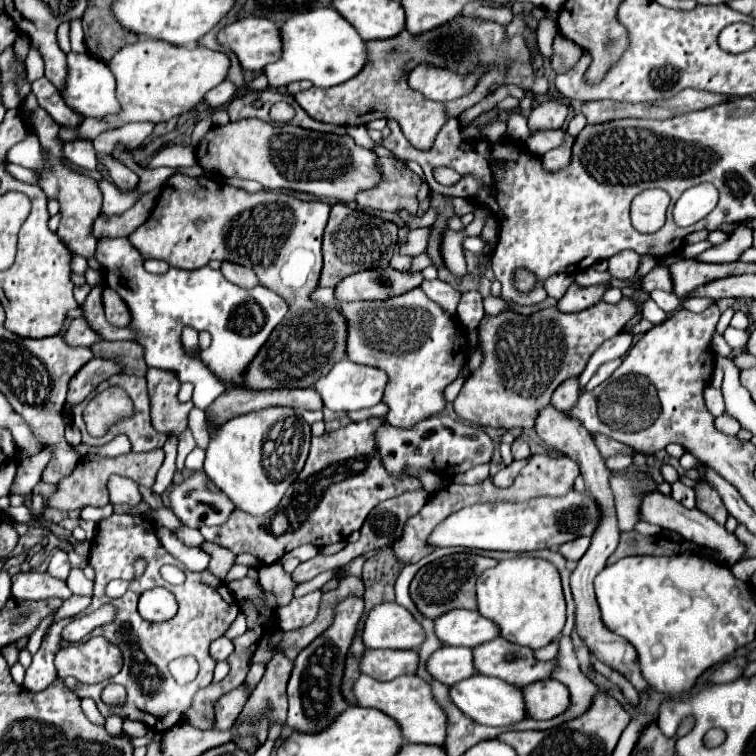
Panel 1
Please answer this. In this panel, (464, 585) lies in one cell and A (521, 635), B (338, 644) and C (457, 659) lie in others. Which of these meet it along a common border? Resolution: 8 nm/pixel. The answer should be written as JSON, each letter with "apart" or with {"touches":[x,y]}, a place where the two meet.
{"A":{"touches":[475,583]},"B":"apart","C":"apart"}

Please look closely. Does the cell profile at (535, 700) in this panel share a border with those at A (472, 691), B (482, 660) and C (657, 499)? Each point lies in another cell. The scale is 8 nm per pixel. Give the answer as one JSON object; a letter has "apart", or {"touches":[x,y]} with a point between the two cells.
{"A":{"touches":[523,702]},"B":{"touches":[535,681]},"C":"apart"}

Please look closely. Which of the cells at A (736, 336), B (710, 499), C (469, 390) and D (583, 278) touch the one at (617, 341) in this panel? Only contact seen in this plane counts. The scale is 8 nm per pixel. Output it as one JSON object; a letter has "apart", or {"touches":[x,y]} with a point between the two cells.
{"A":"apart","B":"apart","C":{"touches":[596,349]},"D":"apart"}

